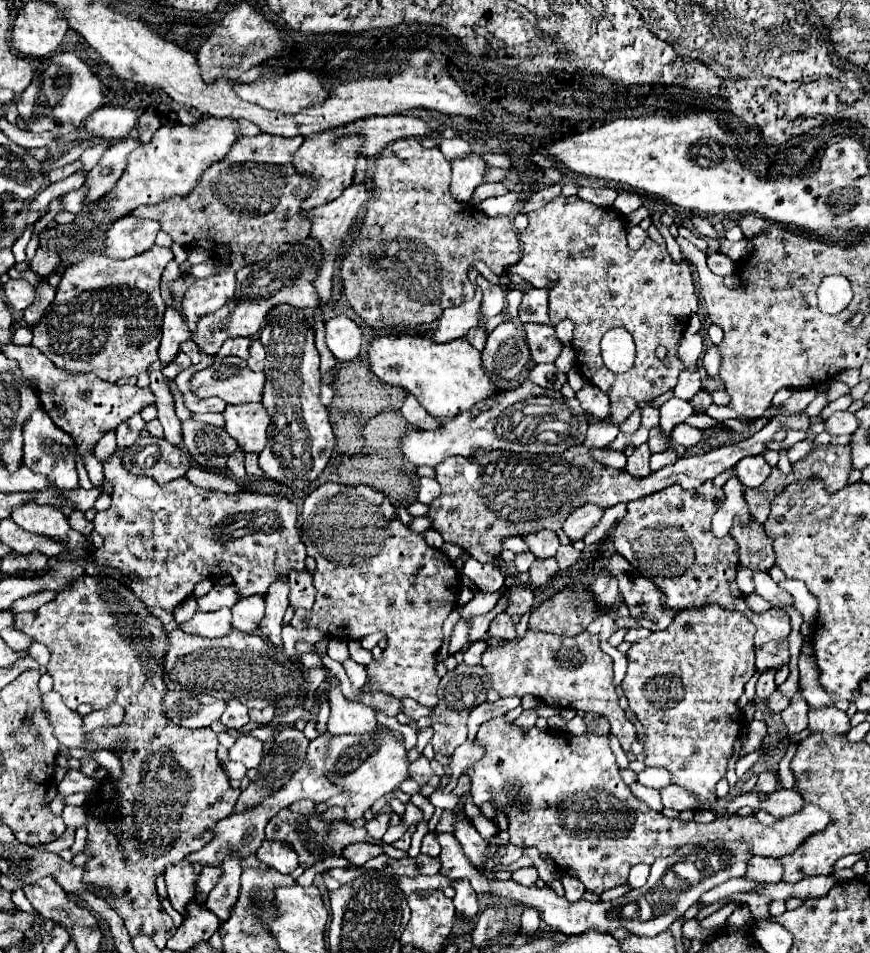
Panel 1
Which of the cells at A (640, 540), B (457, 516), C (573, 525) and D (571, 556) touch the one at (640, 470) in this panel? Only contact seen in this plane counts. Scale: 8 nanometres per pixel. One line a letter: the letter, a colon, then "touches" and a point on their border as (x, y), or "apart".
A: apart
B: touches (635, 477)
C: apart
D: apart

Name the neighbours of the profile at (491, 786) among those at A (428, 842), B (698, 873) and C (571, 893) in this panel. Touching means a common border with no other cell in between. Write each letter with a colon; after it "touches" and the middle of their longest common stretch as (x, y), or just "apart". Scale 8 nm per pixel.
A: apart
B: touches (685, 846)
C: touches (576, 878)

